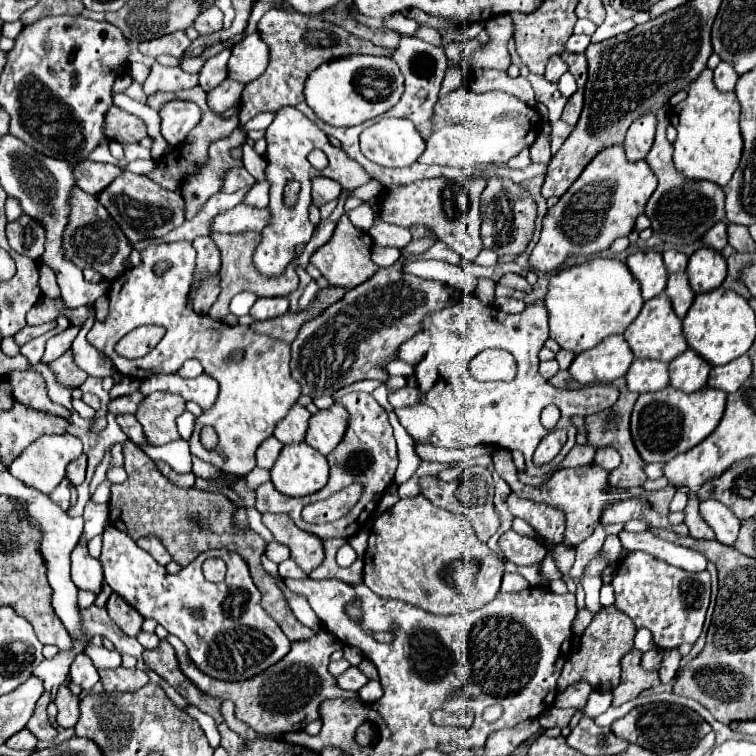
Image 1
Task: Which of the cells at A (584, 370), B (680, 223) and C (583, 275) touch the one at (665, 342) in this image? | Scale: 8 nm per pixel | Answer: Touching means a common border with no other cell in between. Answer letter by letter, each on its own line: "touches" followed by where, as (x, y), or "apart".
A: touches (628, 345)
B: apart
C: touches (635, 318)

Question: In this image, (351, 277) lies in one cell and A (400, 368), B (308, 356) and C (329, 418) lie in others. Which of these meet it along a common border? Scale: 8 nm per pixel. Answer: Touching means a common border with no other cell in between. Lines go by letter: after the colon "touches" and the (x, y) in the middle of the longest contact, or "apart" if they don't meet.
A: apart
B: touches (363, 282)
C: apart

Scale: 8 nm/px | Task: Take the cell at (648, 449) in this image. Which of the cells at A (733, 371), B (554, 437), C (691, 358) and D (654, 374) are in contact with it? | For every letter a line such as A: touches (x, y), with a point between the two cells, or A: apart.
A: touches (717, 388)
B: apart
C: touches (687, 392)
D: touches (655, 390)

